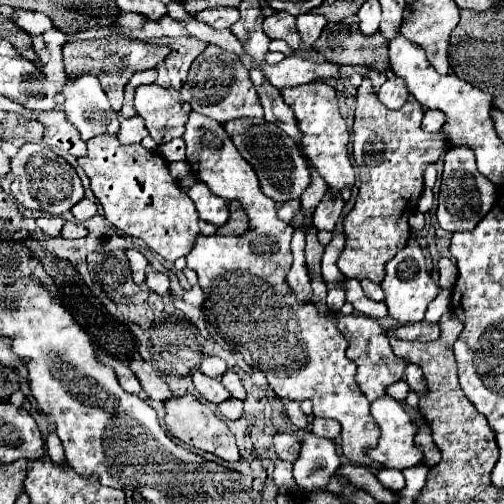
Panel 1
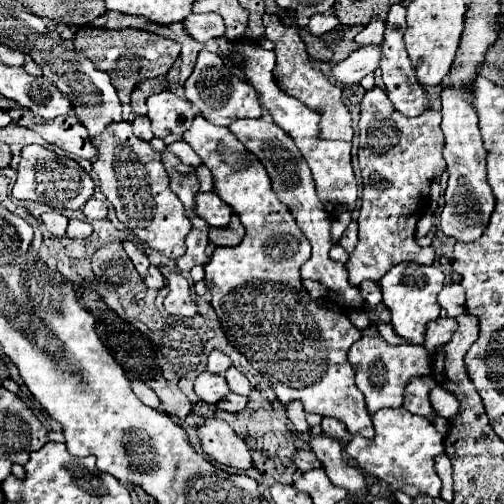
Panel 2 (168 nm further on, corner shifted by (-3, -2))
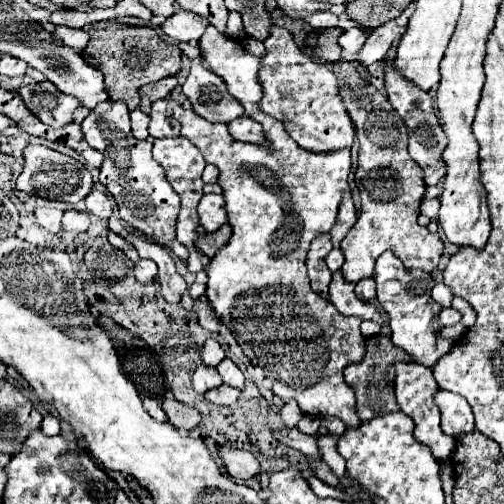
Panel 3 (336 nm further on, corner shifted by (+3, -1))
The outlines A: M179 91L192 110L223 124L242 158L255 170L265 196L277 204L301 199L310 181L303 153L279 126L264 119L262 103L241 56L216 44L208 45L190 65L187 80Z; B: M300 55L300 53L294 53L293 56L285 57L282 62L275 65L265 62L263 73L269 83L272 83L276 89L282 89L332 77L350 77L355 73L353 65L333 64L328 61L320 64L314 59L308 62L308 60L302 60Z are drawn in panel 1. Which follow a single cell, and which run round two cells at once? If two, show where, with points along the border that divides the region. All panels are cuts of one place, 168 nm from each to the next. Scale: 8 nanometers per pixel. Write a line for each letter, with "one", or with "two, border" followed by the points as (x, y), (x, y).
A: two, border (263, 118), (235, 117), (229, 119), (223, 125)
B: one

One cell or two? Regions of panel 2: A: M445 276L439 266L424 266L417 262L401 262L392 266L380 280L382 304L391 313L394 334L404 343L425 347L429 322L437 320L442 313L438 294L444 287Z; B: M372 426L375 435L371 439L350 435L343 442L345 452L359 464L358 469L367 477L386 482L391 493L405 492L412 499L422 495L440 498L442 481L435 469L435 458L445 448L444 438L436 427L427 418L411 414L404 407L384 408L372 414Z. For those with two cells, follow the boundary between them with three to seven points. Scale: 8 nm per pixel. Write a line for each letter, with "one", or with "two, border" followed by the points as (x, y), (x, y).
A: one
B: one

